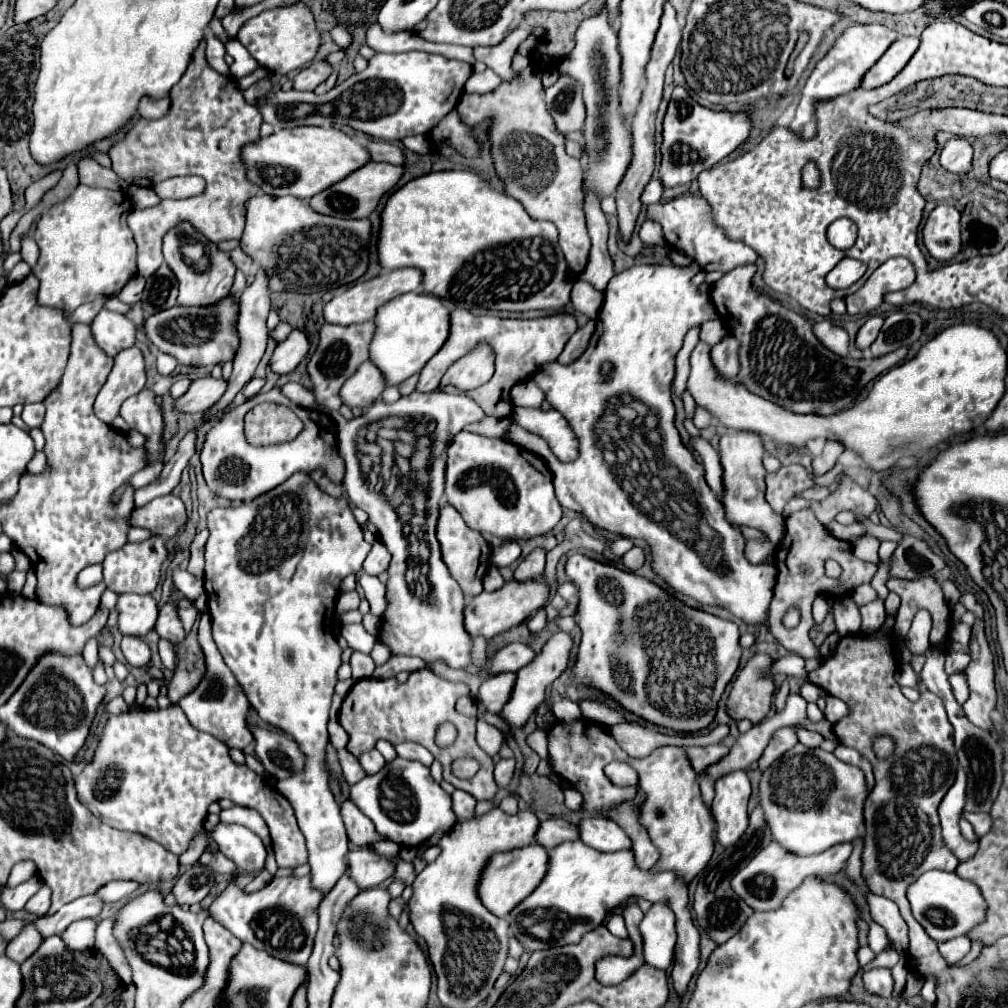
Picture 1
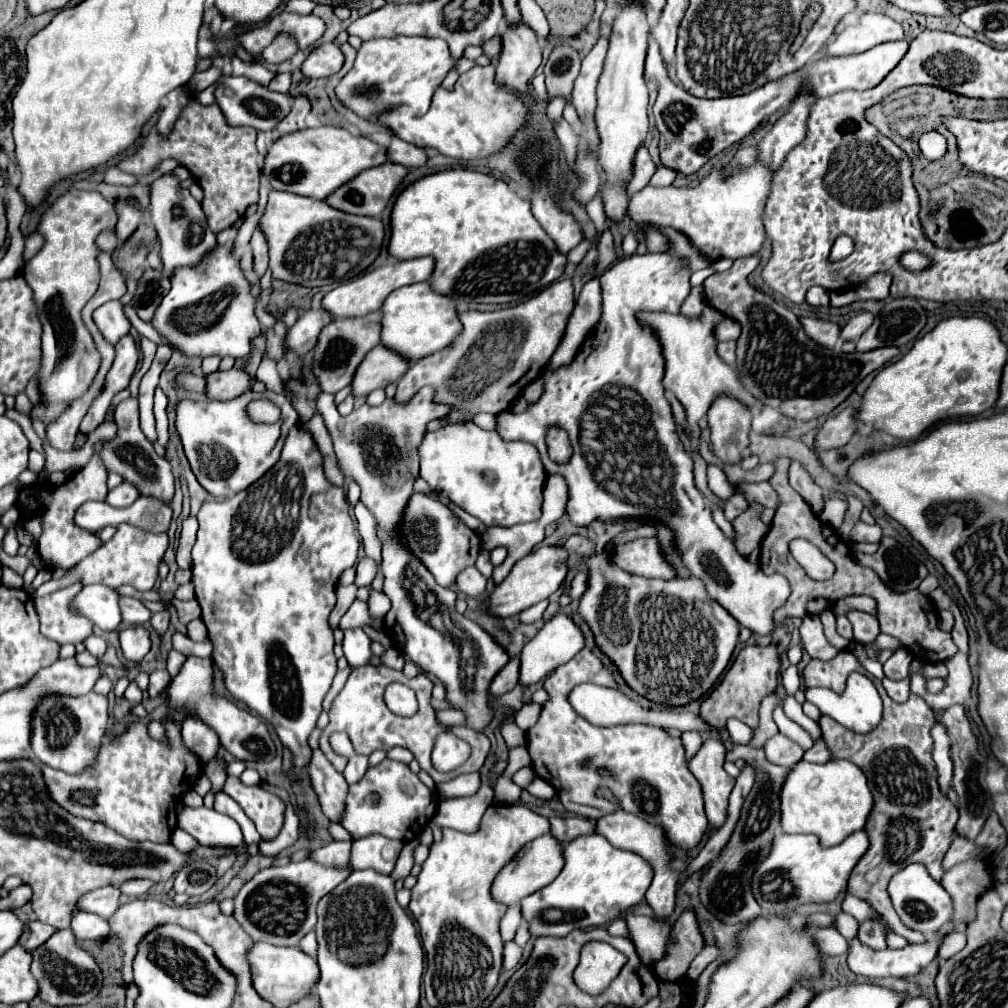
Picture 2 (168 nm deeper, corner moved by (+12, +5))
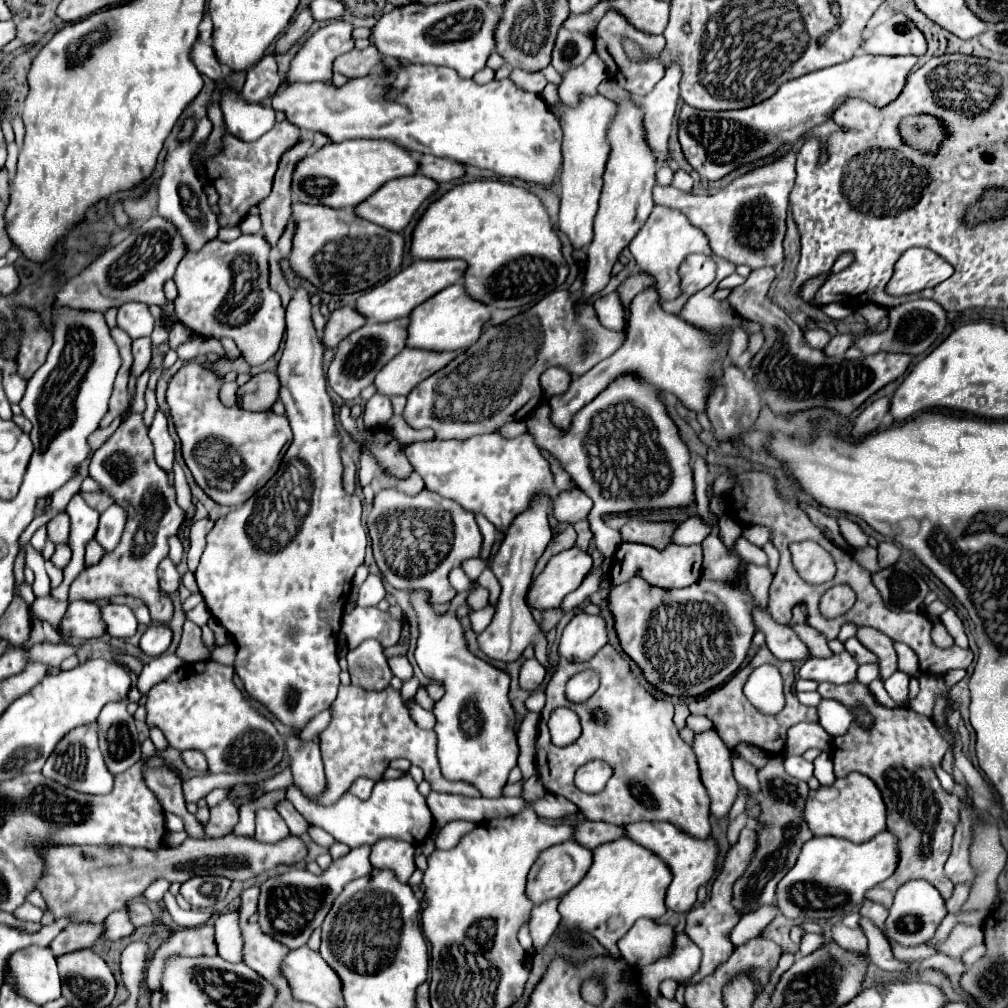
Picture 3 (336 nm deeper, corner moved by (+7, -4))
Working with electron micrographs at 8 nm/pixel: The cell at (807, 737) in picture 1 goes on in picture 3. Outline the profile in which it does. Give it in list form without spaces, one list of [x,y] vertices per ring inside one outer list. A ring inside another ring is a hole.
[[[778,754],[776,758],[782,760],[784,764],[784,770],[790,774],[790,776],[796,776],[800,780],[810,780],[812,778],[812,772],[814,772],[814,766],[812,762],[806,762],[802,756],[790,756],[790,754]]]

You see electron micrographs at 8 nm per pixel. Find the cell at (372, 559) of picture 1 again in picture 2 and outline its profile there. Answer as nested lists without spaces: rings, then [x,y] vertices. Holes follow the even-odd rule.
[[[369,557],[361,559],[359,565],[357,565],[357,577],[355,577],[355,585],[357,587],[369,587],[371,581],[375,579],[375,573],[377,573],[377,563]]]

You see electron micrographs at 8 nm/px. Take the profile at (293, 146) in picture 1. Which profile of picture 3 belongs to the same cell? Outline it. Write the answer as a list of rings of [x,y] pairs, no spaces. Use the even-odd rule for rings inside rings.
[[[344,140],[328,142],[314,154],[302,158],[292,174],[292,194],[306,204],[322,204],[330,208],[352,208],[372,196],[384,182],[410,176],[418,162],[410,154],[388,140]]]

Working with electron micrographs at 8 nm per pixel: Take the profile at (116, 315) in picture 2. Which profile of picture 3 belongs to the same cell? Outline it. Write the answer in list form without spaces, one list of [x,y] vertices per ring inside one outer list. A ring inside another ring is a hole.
[[[128,302],[128,304],[122,304],[118,308],[116,324],[132,340],[136,340],[136,338],[142,338],[142,336],[150,336],[152,334],[152,330],[154,330],[154,316],[150,314],[150,310],[148,310],[146,304]]]

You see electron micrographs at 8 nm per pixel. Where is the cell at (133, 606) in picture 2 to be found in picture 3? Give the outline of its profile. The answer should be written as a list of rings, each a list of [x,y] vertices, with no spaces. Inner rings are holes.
[[[106,604],[102,606],[102,616],[108,624],[108,634],[114,638],[130,638],[138,630],[138,620],[128,606]]]

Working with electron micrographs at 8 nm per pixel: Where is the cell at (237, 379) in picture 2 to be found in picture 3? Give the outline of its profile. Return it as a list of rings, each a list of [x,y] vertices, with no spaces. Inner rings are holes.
[[[262,372],[252,376],[244,386],[238,388],[238,406],[250,412],[270,410],[278,398],[278,376],[272,372]]]

